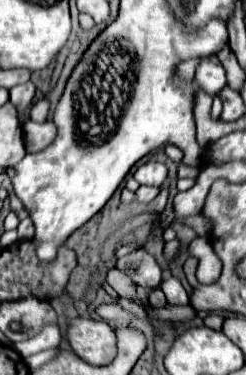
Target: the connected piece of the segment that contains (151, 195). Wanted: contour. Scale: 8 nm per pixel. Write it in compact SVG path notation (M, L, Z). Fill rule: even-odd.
M139 187L135 191L135 199L139 203L151 203L159 195L159 187Z

